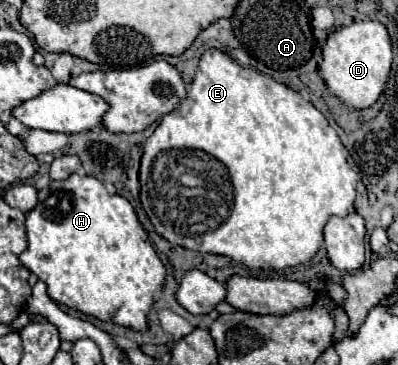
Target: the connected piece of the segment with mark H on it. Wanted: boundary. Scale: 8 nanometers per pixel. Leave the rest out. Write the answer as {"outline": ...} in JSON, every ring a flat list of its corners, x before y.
{"outline":[[79,174,61,182,53,180,47,188,39,190,37,196,37,208,27,212,27,250,19,256,21,264,47,284,47,294,55,302,97,316,99,320,111,320,133,330,145,330,153,296,161,290,165,280,165,268,129,200,119,194,109,194,97,178]]}

